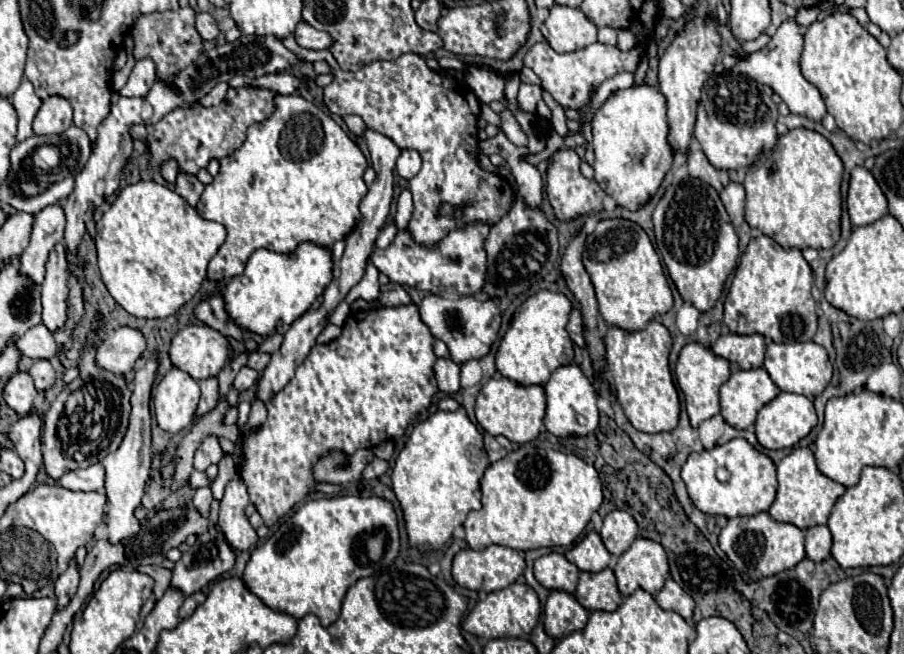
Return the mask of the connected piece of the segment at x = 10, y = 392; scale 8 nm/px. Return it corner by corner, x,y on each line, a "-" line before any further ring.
15,373
3,389
5,403
21,417
33,409
35,397
37,397
37,389
35,389
29,373

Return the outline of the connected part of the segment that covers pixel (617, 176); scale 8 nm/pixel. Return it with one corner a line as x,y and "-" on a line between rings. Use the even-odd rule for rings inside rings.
649,85
619,89
611,95
593,117
593,149
595,149
595,181
617,201
617,205
637,211
659,189
665,173
673,163
673,151
667,143
665,97

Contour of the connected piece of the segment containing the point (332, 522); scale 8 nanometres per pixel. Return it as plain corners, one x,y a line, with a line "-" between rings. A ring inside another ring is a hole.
321,497
303,503
289,521
283,521
279,529
261,545
255,547
251,559
247,561
243,583
257,595
269,609
279,613
289,613
295,619
305,615
319,617
323,627
337,621
341,613
341,603
347,589
361,577
373,575
377,569
387,567
399,553
399,527
397,517
385,499
379,497

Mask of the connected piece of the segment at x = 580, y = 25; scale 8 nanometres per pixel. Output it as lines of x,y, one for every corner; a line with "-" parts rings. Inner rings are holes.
553,5
551,7
551,13
545,21
547,29
549,29
549,45
557,51
557,53
571,53
571,51
577,51
577,49
583,49
591,43
597,41
597,27
581,13
581,9
577,7
565,7
565,5

